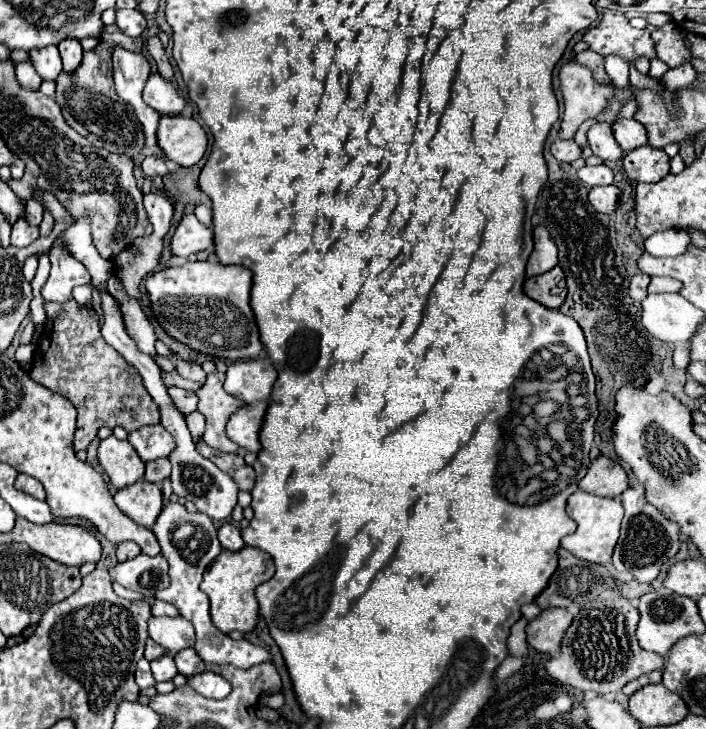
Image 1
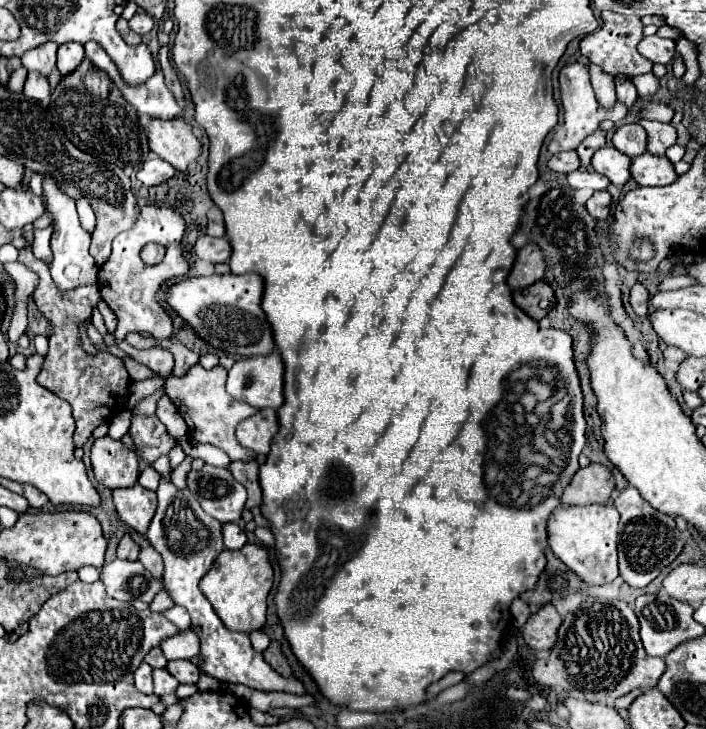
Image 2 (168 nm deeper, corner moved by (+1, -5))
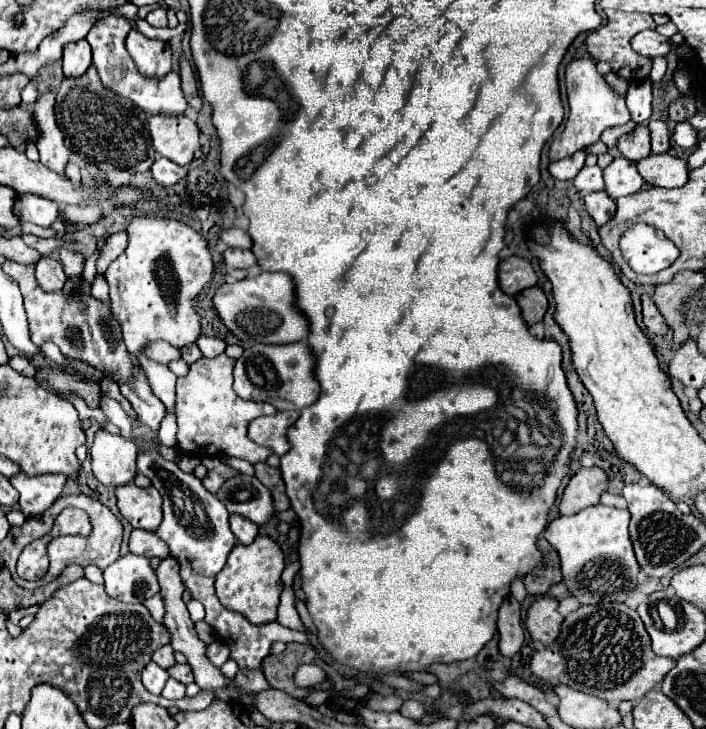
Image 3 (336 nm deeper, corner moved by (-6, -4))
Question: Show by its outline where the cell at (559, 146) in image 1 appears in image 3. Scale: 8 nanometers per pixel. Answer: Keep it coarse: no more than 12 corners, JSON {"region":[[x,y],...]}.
{"region":[[586,151],[550,163],[554,179],[570,181],[584,167]]}

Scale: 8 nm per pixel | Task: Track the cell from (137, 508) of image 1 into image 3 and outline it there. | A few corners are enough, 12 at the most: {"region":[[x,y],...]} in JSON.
{"region":[[152,485],[116,487],[118,509],[134,529],[156,531],[162,495]]}

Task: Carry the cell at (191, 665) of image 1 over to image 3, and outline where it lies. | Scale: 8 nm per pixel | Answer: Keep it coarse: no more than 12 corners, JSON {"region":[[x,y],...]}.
{"region":[[188,663],[172,665],[168,675],[172,679],[188,685],[194,681]]}

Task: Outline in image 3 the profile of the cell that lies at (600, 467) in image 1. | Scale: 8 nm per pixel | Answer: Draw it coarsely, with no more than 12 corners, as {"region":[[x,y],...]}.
{"region":[[578,469],[560,497],[560,515],[596,505],[608,477]]}

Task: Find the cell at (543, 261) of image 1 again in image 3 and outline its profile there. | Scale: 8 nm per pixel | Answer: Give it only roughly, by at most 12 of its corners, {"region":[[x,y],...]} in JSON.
{"region":[[508,257],[498,265],[498,285],[510,297],[534,287],[530,261]]}

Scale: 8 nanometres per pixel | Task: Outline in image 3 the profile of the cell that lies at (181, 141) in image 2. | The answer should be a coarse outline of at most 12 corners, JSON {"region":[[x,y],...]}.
{"region":[[186,115],[148,117],[158,155],[188,165],[200,129]]}

